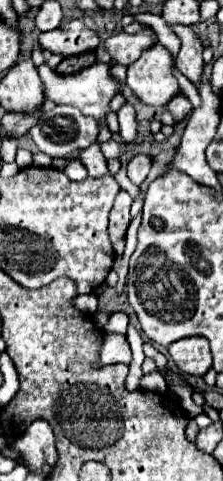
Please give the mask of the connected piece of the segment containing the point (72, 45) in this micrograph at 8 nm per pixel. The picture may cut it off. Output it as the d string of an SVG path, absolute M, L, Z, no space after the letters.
M71 20L67 26L57 28L53 32L39 34L39 46L61 56L75 56L87 50L95 50L99 44L97 32L85 28L81 20Z

